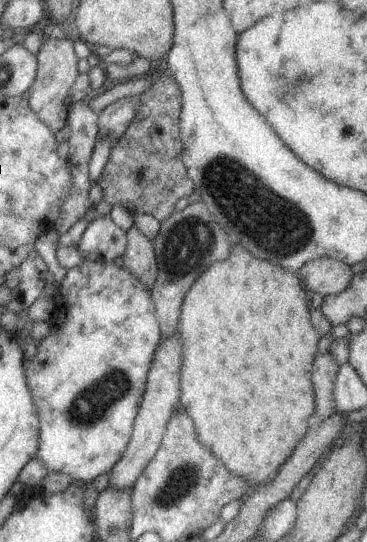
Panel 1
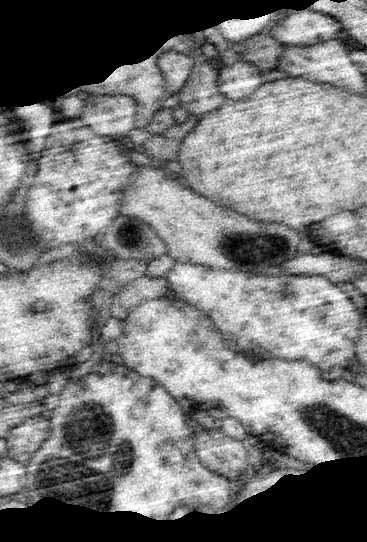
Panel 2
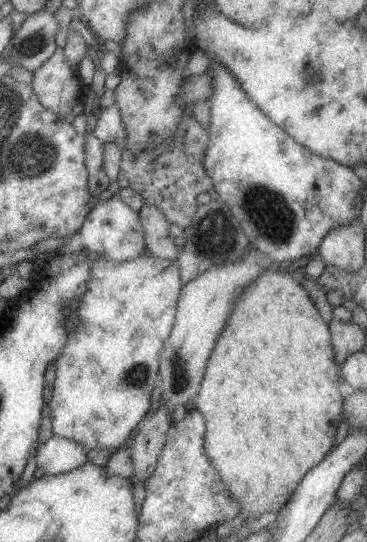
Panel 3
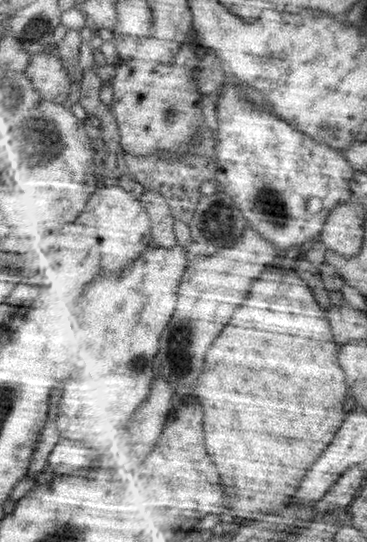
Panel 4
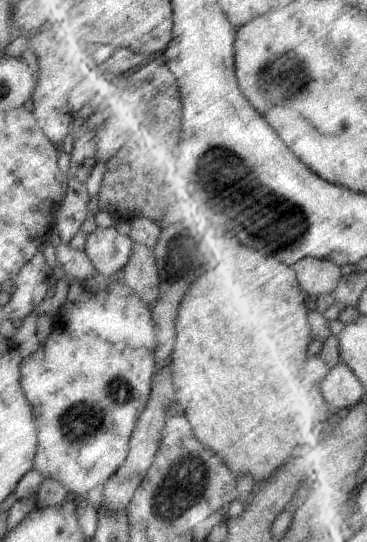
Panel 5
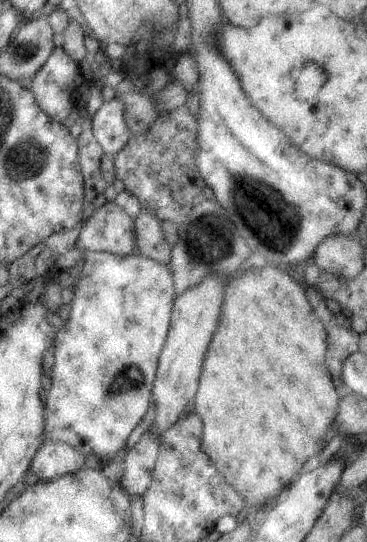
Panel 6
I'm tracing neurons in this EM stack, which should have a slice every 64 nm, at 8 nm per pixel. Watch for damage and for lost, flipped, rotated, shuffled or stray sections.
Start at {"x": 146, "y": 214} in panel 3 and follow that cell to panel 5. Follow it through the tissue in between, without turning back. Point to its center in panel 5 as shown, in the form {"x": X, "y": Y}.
{"x": 142, "y": 274}

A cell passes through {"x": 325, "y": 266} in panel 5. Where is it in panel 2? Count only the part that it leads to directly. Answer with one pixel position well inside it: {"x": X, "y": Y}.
{"x": 113, "y": 115}

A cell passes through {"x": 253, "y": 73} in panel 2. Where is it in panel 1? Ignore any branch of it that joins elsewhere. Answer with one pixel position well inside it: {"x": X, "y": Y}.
{"x": 351, "y": 394}

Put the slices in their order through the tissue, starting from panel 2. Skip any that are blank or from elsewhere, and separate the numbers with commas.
2, 4, 3, 6, 1, 5

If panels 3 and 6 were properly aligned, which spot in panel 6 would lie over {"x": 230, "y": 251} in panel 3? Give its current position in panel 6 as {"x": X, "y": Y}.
{"x": 230, "y": 251}

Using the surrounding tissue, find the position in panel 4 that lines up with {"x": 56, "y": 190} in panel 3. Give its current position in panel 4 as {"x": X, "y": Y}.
{"x": 50, "y": 182}

